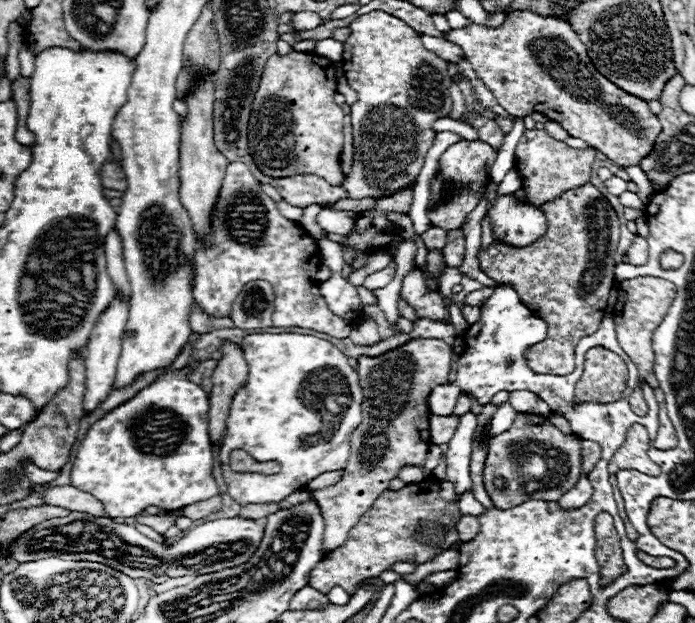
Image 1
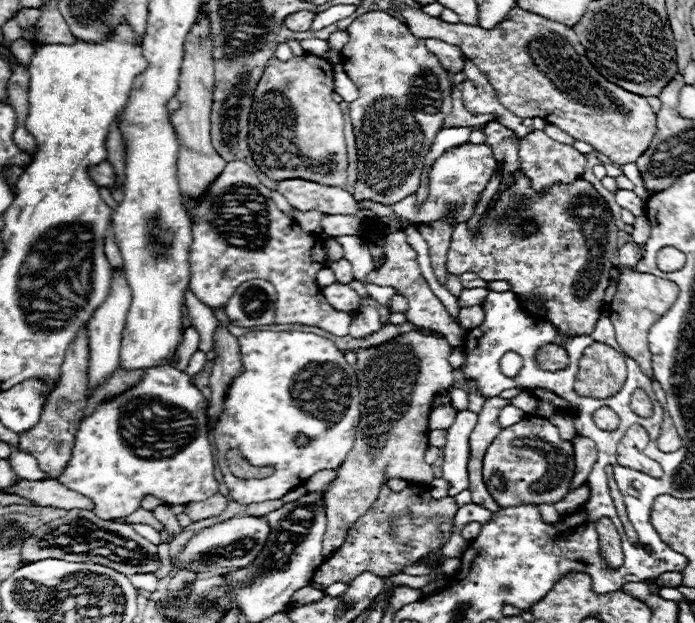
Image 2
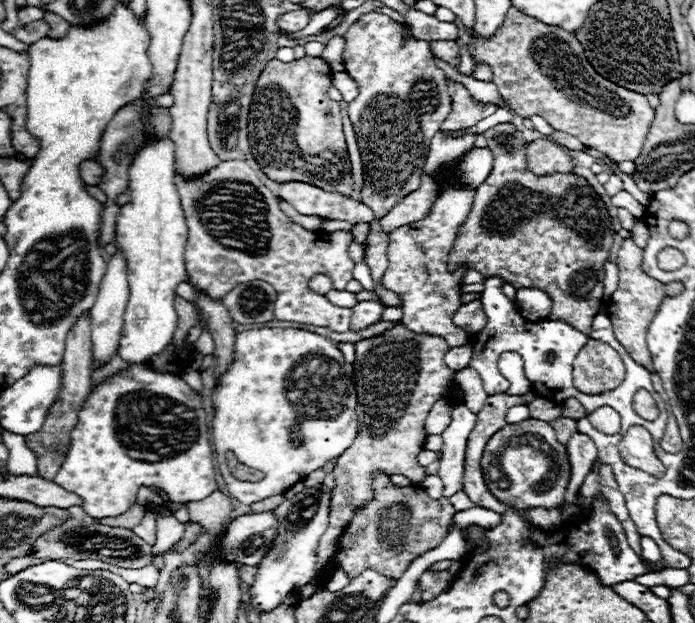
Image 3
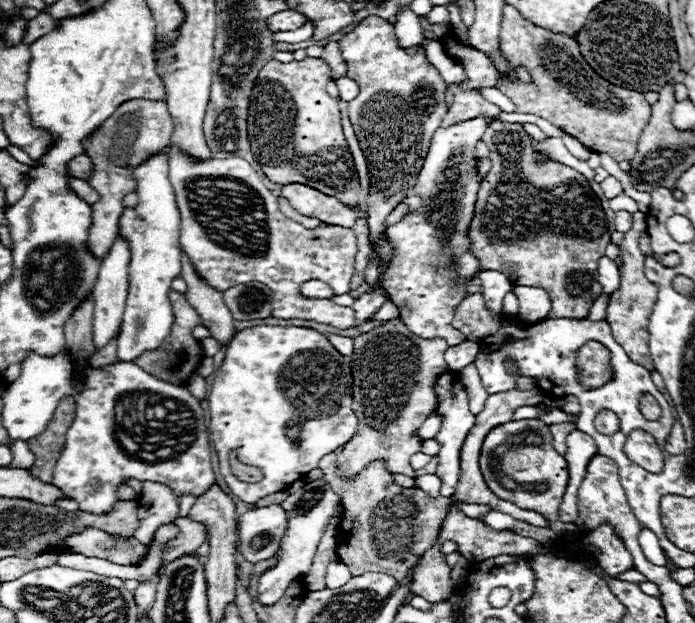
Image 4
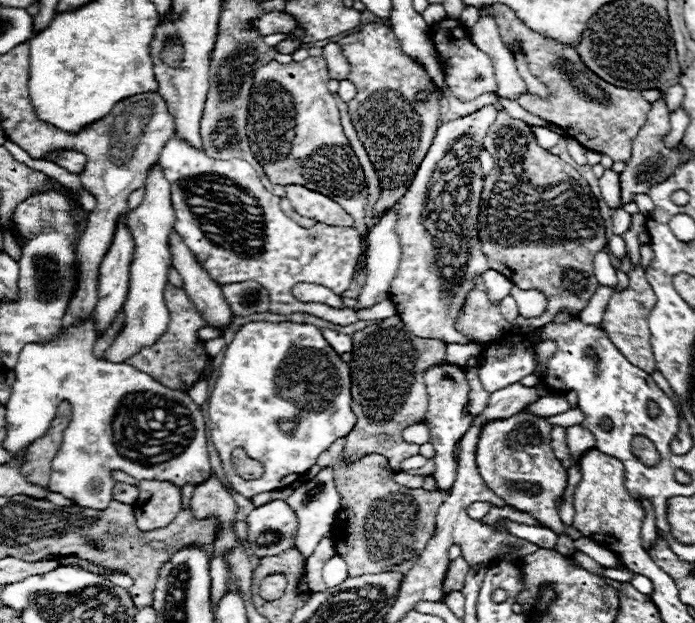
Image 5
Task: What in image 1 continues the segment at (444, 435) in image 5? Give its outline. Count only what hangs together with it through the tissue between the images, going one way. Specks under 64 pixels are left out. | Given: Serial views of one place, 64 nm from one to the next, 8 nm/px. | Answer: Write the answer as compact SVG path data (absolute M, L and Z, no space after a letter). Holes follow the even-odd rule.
M470 412L460 418L452 440L448 442L446 452L446 480L456 486L456 492L462 494L472 486L470 480L470 456L472 456L472 434L476 430L476 416Z

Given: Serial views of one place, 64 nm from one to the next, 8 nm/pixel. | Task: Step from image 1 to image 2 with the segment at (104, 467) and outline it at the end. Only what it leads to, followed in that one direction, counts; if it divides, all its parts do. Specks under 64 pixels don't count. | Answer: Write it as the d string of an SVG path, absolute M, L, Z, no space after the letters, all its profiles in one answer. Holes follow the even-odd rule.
M198 350L183 371L168 364L146 368L146 376L136 388L120 394L112 402L98 406L98 410L80 424L72 458L58 480L68 488L88 496L94 502L94 514L104 520L130 516L140 508L142 498L148 494L160 498L164 504L202 502L214 496L218 492L218 482L214 478L214 454L206 426L208 404L202 392L190 382L191 377L200 372L205 363L206 354ZM152 422L162 422L162 430L148 426Z

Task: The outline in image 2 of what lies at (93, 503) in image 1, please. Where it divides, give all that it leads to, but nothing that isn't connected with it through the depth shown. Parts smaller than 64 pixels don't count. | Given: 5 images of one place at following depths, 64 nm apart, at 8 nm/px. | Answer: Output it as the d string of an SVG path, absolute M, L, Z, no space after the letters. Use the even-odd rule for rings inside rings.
M52 478L38 480L38 482L20 480L14 488L10 488L10 492L34 500L38 506L54 506L54 508L64 508L64 510L74 510L74 508L92 510L94 508L94 504L86 496L66 488L64 484Z

